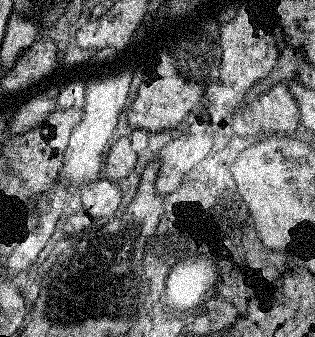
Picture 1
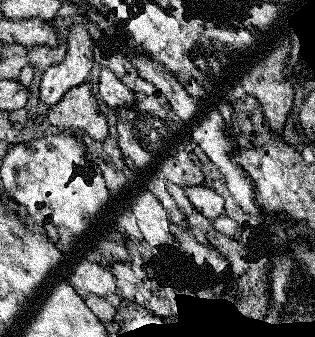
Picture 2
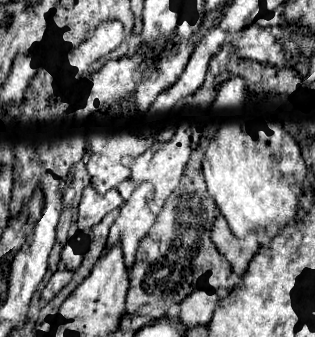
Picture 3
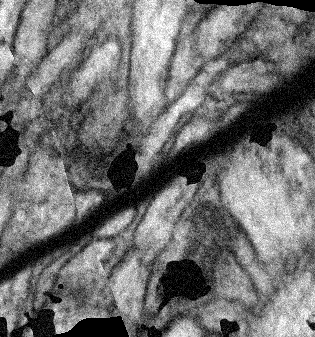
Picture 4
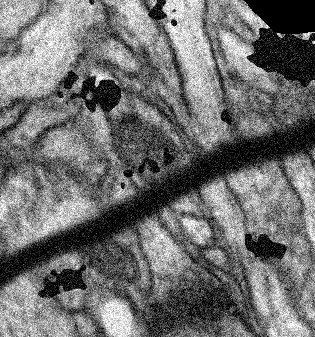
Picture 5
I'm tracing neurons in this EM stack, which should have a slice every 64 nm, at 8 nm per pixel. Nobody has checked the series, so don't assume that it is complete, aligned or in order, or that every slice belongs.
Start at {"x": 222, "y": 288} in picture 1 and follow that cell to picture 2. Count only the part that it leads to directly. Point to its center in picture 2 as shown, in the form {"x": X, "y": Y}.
{"x": 94, "y": 279}

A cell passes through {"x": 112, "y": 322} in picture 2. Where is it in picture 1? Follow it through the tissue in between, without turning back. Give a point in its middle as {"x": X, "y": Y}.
{"x": 221, "y": 313}

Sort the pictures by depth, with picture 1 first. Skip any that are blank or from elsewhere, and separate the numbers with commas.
1, 5, 4, 3, 2

